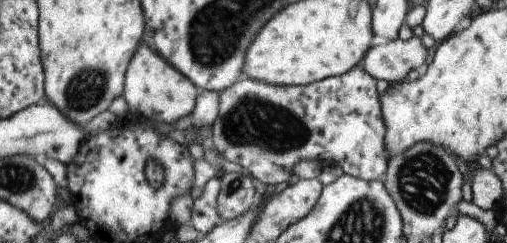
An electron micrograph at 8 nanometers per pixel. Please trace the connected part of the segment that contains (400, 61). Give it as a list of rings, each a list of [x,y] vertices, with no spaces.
[[[414,34],[407,40],[393,39],[386,45],[370,47],[361,60],[362,69],[368,73],[374,80],[383,79],[387,83],[402,82],[407,79],[406,75],[411,69],[421,67],[427,57],[427,48],[425,48],[419,37]]]

